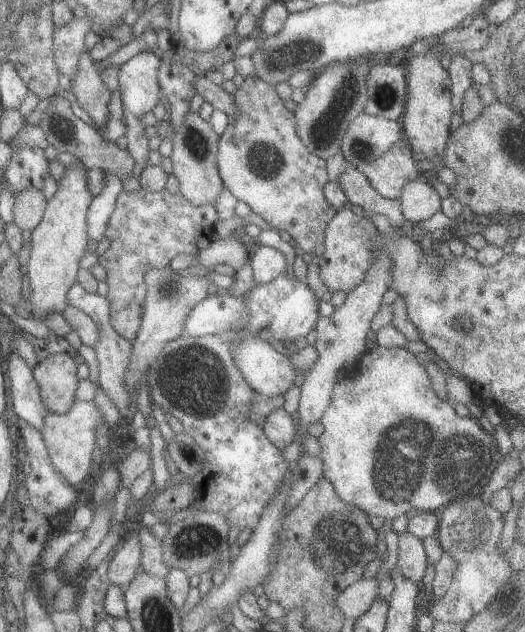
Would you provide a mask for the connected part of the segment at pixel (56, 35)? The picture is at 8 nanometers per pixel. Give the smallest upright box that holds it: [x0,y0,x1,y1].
[52,16,88,80]

